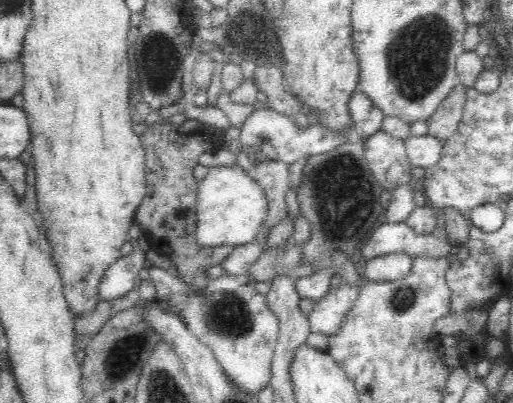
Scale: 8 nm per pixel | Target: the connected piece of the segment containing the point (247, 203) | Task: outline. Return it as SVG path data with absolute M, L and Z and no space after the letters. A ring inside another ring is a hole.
M236 162L232 165L209 167L206 177L197 180L196 241L203 247L246 245L256 239L256 233L266 217L268 203L264 190Z

